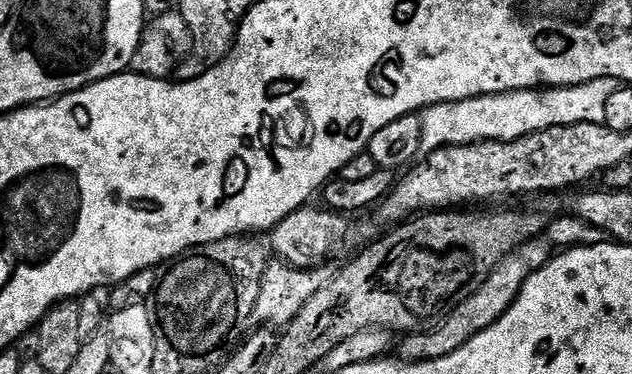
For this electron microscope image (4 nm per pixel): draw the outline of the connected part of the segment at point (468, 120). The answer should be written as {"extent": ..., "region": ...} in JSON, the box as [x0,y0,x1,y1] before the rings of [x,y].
{"extent":[420,77,616,153],"region":[[[595,77],[582,85],[567,85],[556,89],[537,89],[531,95],[530,88],[510,91],[497,95],[476,95],[474,99],[460,99],[449,103],[432,103],[422,112],[423,136],[420,152],[430,153],[438,147],[454,145],[459,142],[471,143],[485,139],[519,138],[534,131],[543,131],[546,127],[558,127],[565,123],[586,123],[592,117],[602,116],[609,97],[614,93],[616,84],[607,77]]]}

